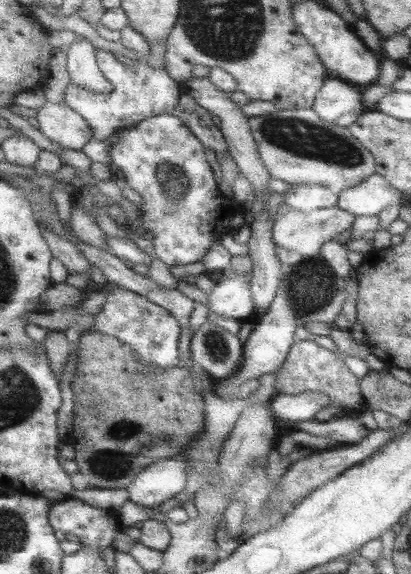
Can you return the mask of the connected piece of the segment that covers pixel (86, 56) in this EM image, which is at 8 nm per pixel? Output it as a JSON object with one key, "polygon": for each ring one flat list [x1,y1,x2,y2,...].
{"polygon":[[88,38,75,40,67,50,71,82,97,93,111,89,111,83,98,63,99,49]]}

